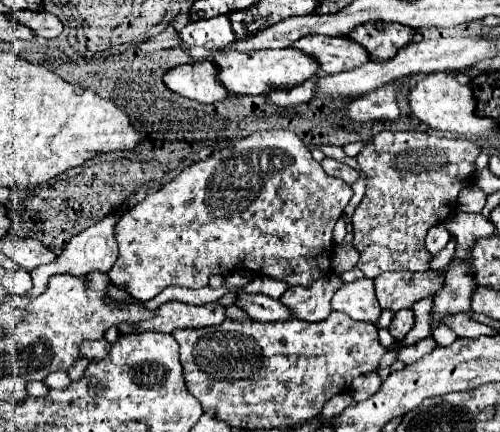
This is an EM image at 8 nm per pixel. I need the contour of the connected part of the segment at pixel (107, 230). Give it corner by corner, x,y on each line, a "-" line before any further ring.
111,213
107,217
103,217
99,223
95,223
93,227
81,231
79,235
75,235
63,249
63,253
49,265
41,265
37,269
31,271
31,277
33,277
33,289
27,293
27,295
41,295
45,289
47,289
47,283
49,283
49,277
55,275
55,273
69,273
69,275
77,275
77,277
83,277
87,273
93,273
93,271
103,271
107,273
115,259
117,259
117,241
113,237
113,227
115,227
115,221
117,221
119,215

